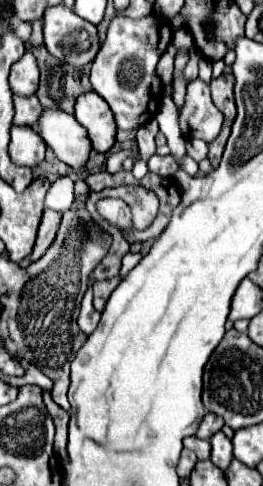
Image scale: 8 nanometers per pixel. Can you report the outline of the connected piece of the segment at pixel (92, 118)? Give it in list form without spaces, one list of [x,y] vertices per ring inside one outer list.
[[[95,91],[83,93],[75,103],[75,119],[87,129],[91,145],[97,153],[107,153],[115,143],[115,119],[107,101],[99,97]]]

